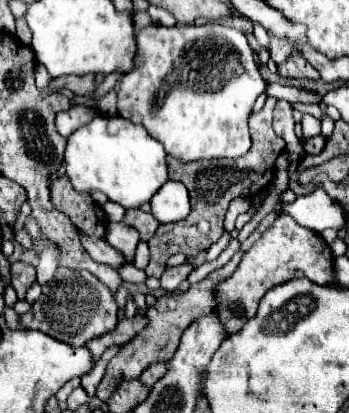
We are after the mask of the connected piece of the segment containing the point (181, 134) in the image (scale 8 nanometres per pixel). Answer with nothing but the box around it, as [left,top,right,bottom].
[118,25,266,161]

